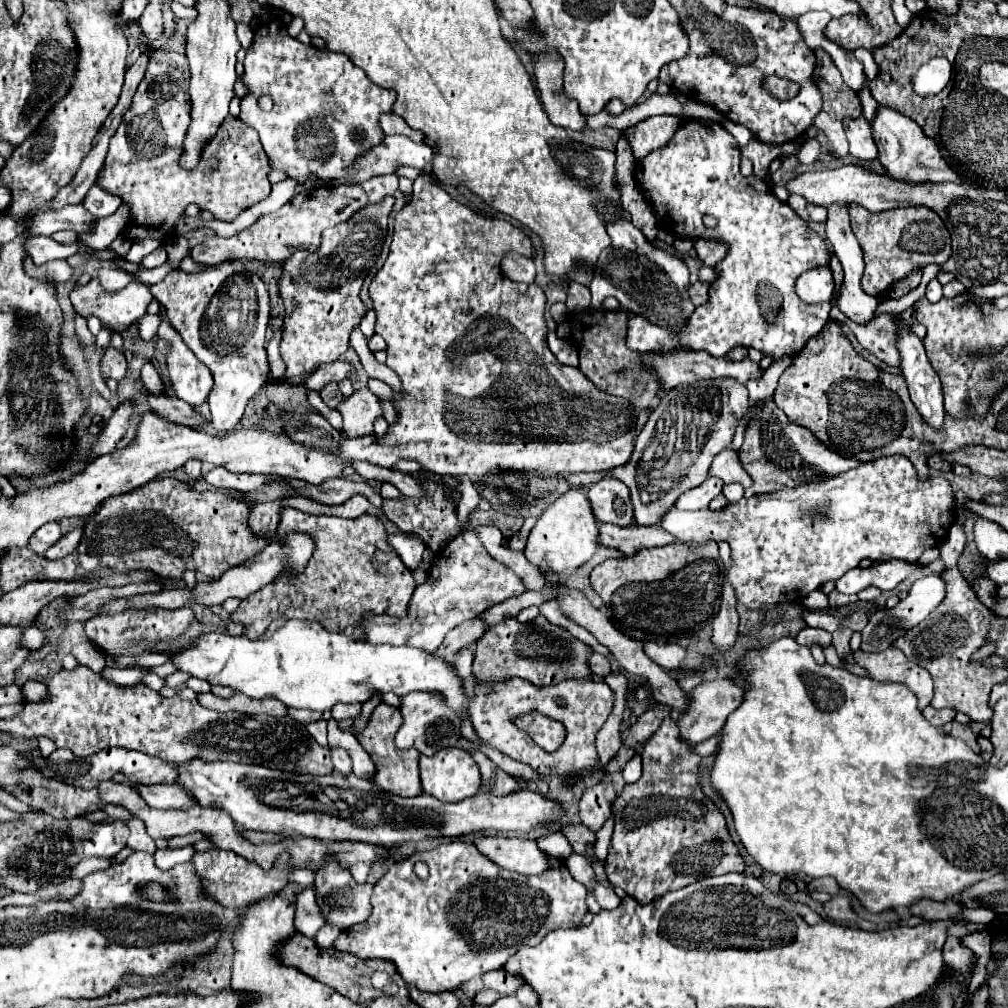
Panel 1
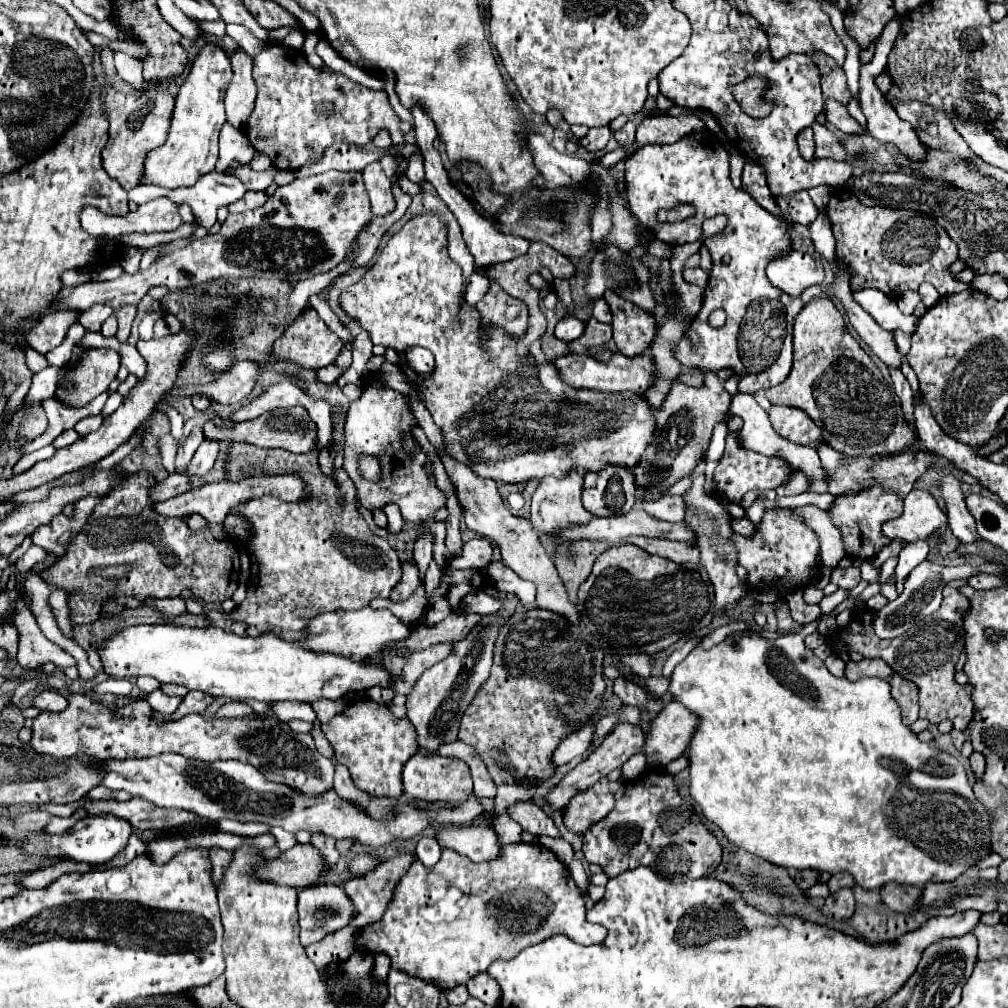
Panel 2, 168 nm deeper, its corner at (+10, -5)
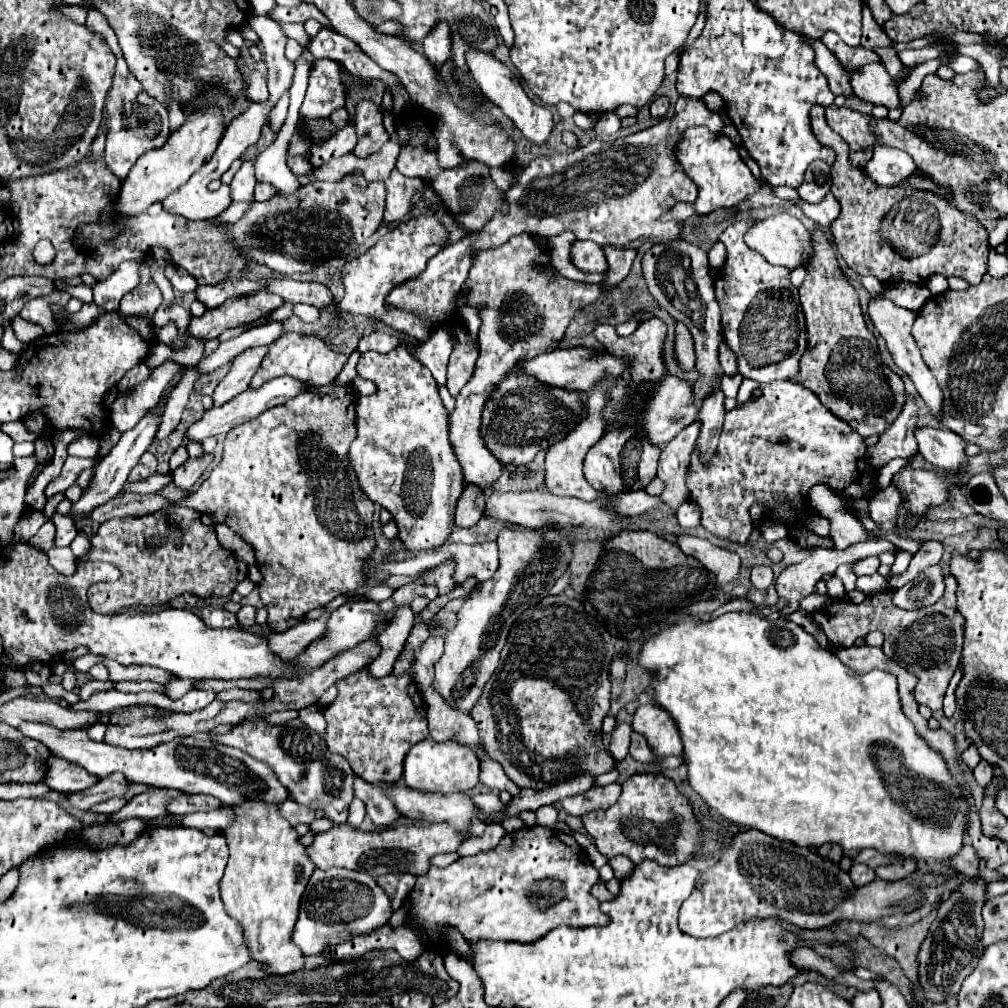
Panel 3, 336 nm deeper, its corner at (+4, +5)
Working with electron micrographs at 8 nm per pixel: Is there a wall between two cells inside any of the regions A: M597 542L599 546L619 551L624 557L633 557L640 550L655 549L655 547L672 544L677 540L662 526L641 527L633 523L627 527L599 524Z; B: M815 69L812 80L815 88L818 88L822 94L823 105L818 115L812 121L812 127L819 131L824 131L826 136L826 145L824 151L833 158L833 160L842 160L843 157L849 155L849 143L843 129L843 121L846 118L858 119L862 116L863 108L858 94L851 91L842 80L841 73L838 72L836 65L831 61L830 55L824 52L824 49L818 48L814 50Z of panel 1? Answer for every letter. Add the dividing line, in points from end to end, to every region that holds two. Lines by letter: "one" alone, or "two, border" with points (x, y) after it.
A: one
B: one

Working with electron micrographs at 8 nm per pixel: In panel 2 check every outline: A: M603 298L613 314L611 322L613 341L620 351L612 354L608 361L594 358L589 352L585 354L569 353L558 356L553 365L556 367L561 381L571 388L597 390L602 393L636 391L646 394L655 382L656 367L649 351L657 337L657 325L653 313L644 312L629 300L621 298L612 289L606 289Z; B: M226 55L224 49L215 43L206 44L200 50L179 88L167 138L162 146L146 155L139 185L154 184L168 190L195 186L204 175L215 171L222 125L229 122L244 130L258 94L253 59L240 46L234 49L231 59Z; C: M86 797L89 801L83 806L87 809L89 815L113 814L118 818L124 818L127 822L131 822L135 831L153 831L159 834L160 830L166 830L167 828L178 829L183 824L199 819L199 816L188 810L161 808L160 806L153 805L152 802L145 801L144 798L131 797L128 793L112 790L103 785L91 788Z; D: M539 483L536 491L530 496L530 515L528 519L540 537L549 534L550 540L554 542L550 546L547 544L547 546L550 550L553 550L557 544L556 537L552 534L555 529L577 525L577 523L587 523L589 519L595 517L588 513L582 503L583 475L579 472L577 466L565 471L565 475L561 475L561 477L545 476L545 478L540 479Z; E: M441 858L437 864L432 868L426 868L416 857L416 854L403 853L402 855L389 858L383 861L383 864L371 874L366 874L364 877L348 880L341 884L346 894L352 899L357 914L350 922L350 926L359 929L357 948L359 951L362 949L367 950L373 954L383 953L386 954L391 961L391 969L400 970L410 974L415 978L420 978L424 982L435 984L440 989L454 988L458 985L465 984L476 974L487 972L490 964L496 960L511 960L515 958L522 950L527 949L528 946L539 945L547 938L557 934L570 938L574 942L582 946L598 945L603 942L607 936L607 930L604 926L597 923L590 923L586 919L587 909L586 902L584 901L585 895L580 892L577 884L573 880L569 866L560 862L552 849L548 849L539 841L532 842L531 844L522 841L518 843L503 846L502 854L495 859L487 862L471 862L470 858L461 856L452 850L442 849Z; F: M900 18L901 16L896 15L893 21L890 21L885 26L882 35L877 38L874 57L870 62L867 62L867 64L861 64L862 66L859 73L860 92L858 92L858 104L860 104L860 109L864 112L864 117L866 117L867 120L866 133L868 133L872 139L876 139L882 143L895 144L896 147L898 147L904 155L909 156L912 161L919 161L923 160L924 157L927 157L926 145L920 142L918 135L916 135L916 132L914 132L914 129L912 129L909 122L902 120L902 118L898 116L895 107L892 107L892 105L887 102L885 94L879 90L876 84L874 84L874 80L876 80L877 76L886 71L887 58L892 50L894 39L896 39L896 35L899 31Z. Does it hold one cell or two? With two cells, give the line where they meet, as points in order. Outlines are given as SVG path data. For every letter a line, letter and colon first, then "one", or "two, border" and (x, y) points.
A: two, border (619, 353), (630, 356), (643, 352), (648, 353)
B: two, border (231, 59), (232, 75), (223, 100), (224, 115), (227, 121)
C: two, border (131, 797), (126, 800), (94, 799), (89, 801)
D: one
E: two, border (419, 861), (407, 870), (395, 886), (392, 899), (383, 915), (377, 921), (359, 929)
F: one

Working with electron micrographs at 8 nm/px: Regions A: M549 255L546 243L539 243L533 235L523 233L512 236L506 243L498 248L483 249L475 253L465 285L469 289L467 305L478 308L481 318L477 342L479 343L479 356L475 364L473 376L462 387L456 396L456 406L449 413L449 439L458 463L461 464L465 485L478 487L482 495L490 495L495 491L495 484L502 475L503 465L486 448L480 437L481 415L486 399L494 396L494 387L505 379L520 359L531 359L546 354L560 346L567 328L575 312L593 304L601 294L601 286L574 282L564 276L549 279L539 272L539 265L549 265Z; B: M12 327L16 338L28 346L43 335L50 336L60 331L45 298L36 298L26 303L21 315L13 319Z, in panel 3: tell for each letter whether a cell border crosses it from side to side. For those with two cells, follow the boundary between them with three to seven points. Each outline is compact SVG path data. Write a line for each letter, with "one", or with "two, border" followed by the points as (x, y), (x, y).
A: one
B: two, border (20, 316), (36, 323), (42, 329), (43, 334)

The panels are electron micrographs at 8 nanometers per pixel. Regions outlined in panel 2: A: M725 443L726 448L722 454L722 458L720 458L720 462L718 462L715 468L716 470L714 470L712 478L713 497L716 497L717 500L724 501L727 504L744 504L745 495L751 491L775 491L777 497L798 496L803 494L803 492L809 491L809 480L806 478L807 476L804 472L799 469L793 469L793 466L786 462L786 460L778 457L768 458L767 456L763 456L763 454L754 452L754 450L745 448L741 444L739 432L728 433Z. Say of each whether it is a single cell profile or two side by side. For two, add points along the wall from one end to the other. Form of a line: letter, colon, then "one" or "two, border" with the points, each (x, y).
A: two, border (796, 470), (785, 483), (774, 490)

